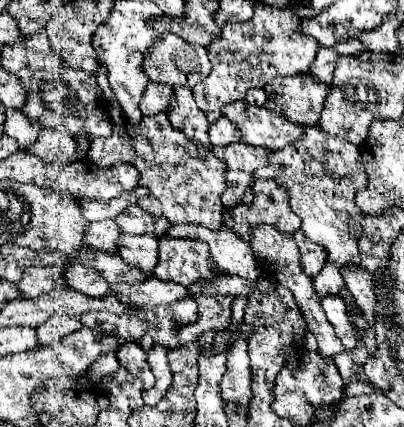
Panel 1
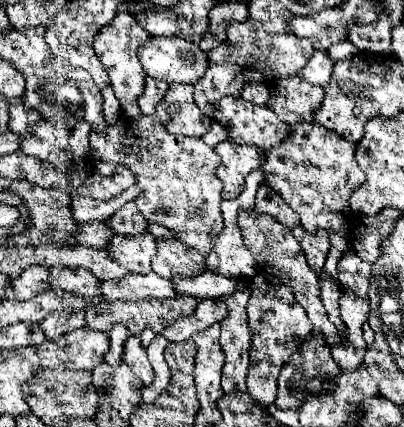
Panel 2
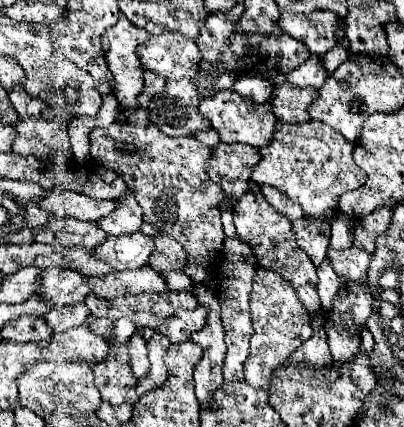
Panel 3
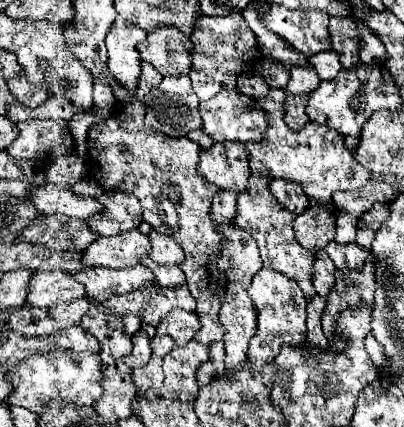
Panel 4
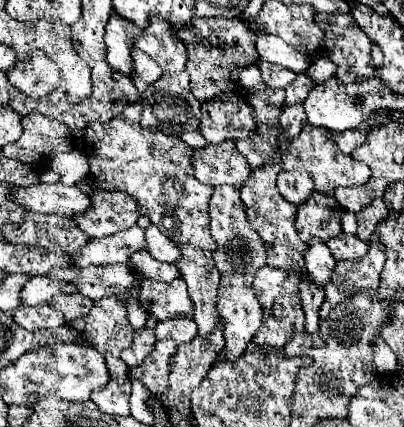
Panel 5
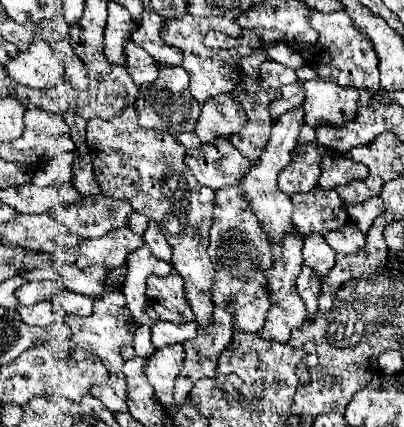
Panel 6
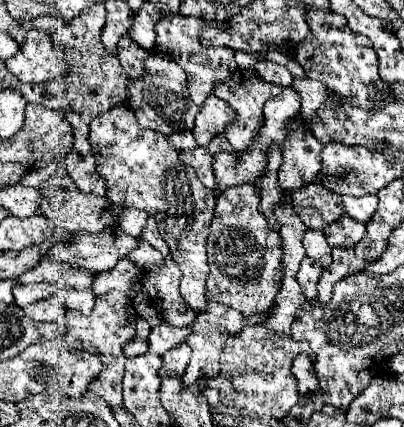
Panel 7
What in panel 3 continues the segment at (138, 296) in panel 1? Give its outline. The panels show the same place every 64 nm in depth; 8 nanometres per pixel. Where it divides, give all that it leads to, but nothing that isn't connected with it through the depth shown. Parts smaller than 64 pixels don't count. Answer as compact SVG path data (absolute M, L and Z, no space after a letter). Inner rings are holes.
M150 266L138 268L138 270L124 270L124 272L112 272L104 278L88 278L88 286L92 294L98 298L112 300L116 296L124 294L136 294L136 292L166 292L166 284L160 278L156 270Z

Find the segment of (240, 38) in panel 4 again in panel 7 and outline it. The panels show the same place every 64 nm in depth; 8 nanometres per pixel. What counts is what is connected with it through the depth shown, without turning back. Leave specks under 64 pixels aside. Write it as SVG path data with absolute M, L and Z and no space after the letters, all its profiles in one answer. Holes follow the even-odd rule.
M164 16L158 24L156 24L156 50L162 54L170 54L174 62L178 62L188 78L188 92L190 98L196 106L202 104L202 100L210 94L212 84L218 84L218 80L228 80L228 76L232 76L232 72L238 68L234 62L234 50L220 46L220 48L204 48L198 42L198 30L204 28L204 24L210 24L223 30L228 25L220 21L194 20L194 18L186 18L186 16Z

